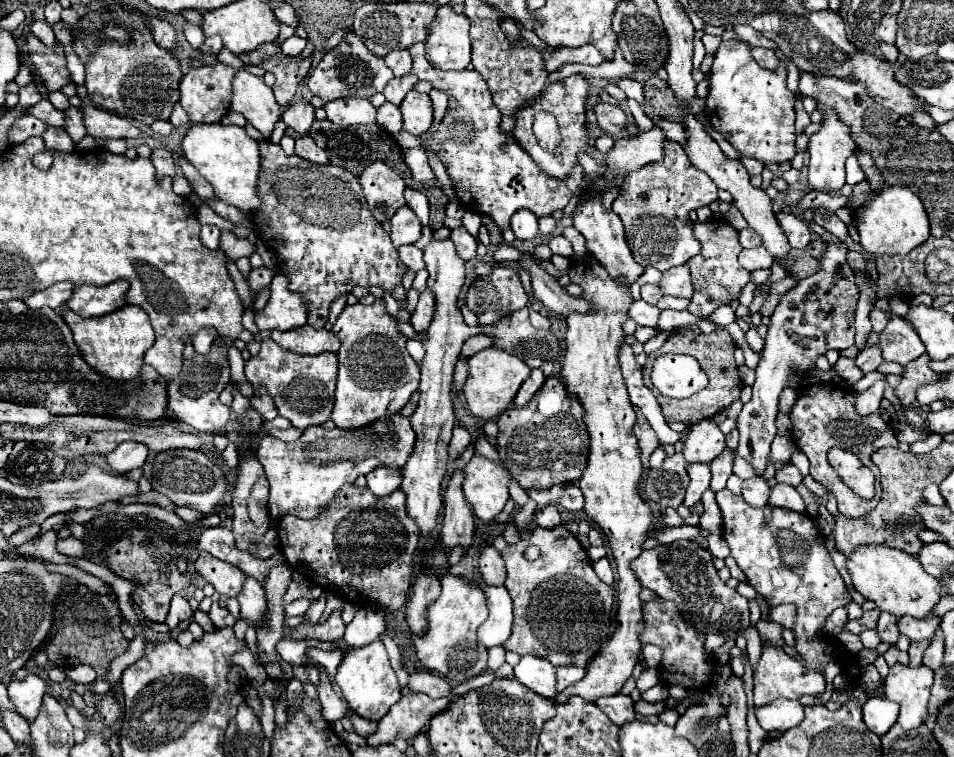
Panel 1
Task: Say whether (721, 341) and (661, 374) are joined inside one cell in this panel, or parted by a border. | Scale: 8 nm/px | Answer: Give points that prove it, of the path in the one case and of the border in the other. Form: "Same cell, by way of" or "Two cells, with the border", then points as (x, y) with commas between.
Two cells, with the border (653, 385), (651, 369), (659, 355), (676, 353), (692, 355), (696, 358), (708, 377), (708, 386), (689, 398), (673, 399), (664, 396)

